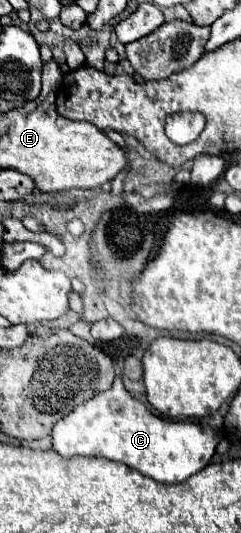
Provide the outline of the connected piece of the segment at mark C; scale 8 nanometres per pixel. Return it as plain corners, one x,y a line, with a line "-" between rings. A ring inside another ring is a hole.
116,378
110,390
90,398
90,402
58,420
52,430
52,440
54,450
64,458
104,456
108,460
124,462
158,482
178,484
208,466
222,434
222,428
212,428
208,424
162,420
136,400
122,386
122,380

